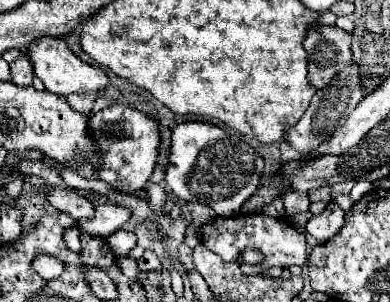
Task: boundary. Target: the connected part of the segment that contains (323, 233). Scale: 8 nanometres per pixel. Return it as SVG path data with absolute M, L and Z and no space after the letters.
M329 201L327 203L327 209L321 213L321 215L313 215L309 221L307 221L307 233L313 235L319 243L325 243L329 241L333 235L339 233L339 229L343 227L343 209Z

